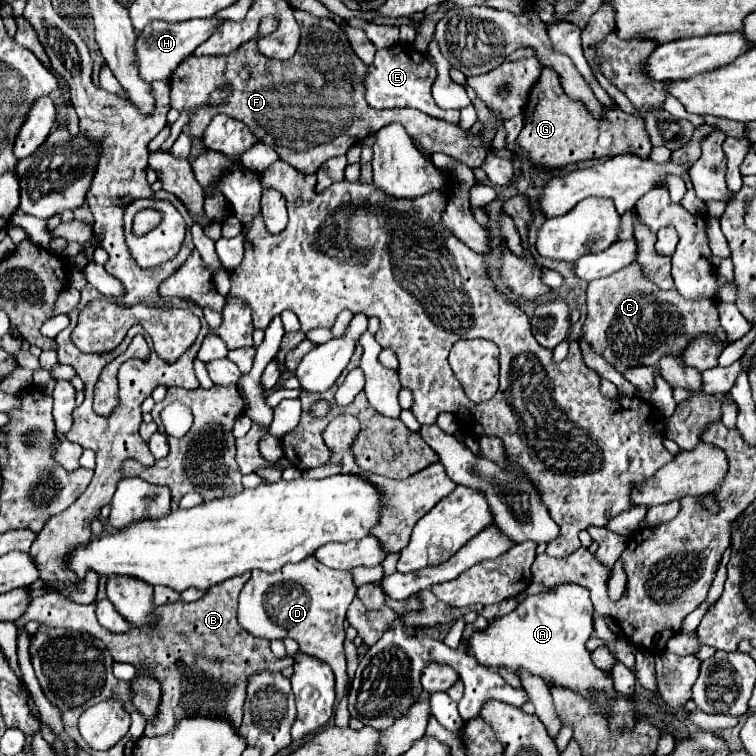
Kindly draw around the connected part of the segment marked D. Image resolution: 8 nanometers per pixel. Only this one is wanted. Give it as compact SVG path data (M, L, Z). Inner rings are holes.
M306 557L302 563L296 565L286 565L280 571L274 573L262 573L262 571L252 571L252 577L246 581L242 593L240 593L240 603L238 603L238 623L250 631L256 637L264 639L284 639L290 637L300 645L300 651L314 655L328 663L336 675L336 705L340 703L346 685L348 685L348 675L346 675L346 659L344 659L344 619L346 619L346 609L352 603L356 593L356 587L352 583L350 571L336 571L330 569L318 559Z

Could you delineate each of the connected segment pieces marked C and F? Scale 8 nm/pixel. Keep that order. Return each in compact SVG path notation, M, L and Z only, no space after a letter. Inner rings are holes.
M638 263L624 267L622 271L616 271L606 279L596 279L594 283L588 283L588 315L582 325L582 339L618 373L640 365L654 367L666 355L680 357L686 351L688 343L694 341L698 335L712 335L714 341L720 341L722 345L728 343L728 337L720 325L720 315L714 299L696 299L694 303L690 303L690 299L682 299L682 295L678 295L676 287L664 291L644 277L644 271L642 267L638 267Z
M298 11L298 19L308 19L308 29L302 29L304 39L300 41L296 55L288 61L268 59L258 51L256 41L248 41L228 53L228 61L222 55L202 55L188 57L178 65L170 77L170 107L178 111L184 107L198 109L188 123L193 137L202 137L210 119L224 113L252 127L262 143L278 151L282 161L302 173L316 173L330 157L346 155L352 145L380 131L386 123L402 123L412 135L414 145L426 149L428 153L442 151L466 163L470 169L482 165L486 149L482 149L478 135L468 137L468 133L458 125L442 123L442 119L430 119L430 115L422 115L422 111L370 107L366 103L366 65L354 55L344 29L332 19L318 19L306 11ZM308 35L310 53L306 59ZM222 83L232 85L230 99L216 107L204 107L208 103L208 95Z

